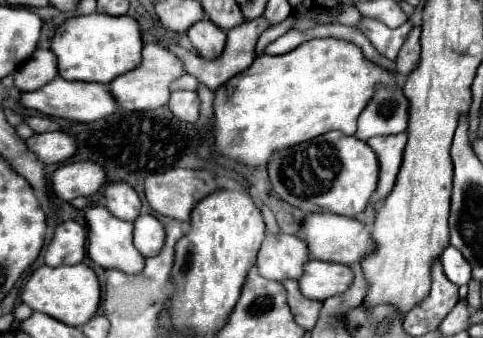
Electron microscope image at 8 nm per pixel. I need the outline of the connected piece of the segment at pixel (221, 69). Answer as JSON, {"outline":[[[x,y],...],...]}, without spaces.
{"outline":[[[258,17],[258,19],[254,19],[254,21],[246,21],[246,23],[242,23],[242,25],[232,27],[232,29],[228,31],[226,47],[224,47],[224,51],[222,51],[222,55],[216,57],[216,59],[204,59],[204,57],[200,57],[200,55],[196,55],[196,53],[186,51],[184,47],[180,47],[180,45],[176,45],[176,43],[164,43],[164,45],[166,45],[168,49],[172,49],[172,51],[184,61],[186,73],[194,75],[200,83],[204,83],[208,89],[214,91],[218,85],[224,85],[228,79],[232,79],[234,75],[242,73],[244,69],[248,69],[248,67],[252,65],[252,61],[254,61],[254,57],[256,57],[256,55],[254,55],[254,45],[256,45],[260,33],[266,31],[268,27],[270,27],[270,23],[268,23],[264,17]]]}

